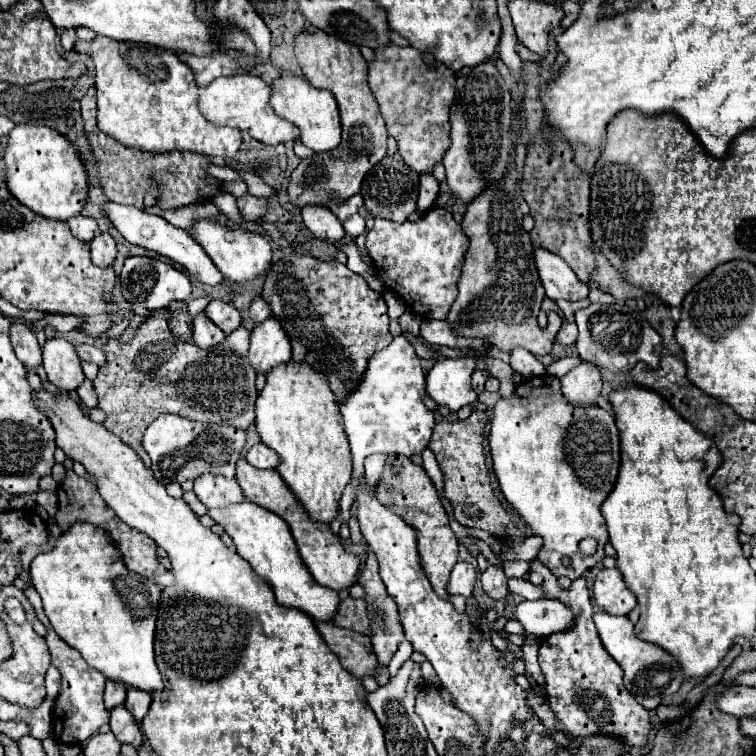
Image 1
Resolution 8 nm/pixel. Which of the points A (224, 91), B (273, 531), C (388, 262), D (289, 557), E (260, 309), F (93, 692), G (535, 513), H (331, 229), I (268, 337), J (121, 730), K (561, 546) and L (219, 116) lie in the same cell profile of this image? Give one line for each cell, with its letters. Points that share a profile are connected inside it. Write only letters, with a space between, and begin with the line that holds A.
A L
B D
C
E
F
G K
H
I
J

